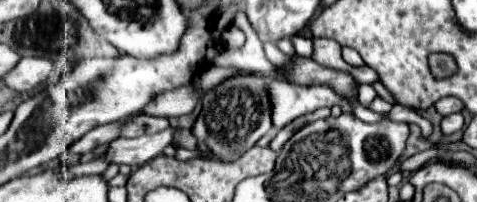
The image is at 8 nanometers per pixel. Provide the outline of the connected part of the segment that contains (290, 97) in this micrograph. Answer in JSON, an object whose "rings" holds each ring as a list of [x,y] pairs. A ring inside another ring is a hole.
{"rings":[[[269,80],[269,94],[273,94],[273,128],[275,130],[281,130],[297,116],[309,114],[323,106],[331,108],[339,104],[345,112],[351,112],[351,106],[327,86],[297,86],[297,84]]]}

